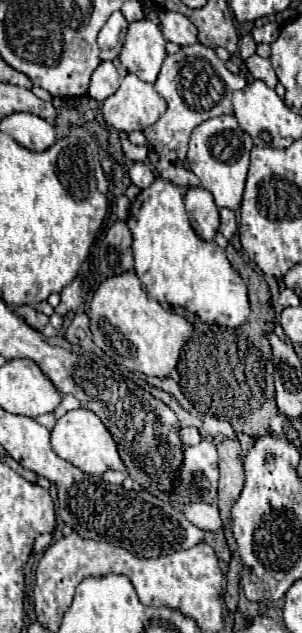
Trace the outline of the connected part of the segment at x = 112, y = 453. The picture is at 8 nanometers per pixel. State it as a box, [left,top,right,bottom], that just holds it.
[50,409,126,475]

